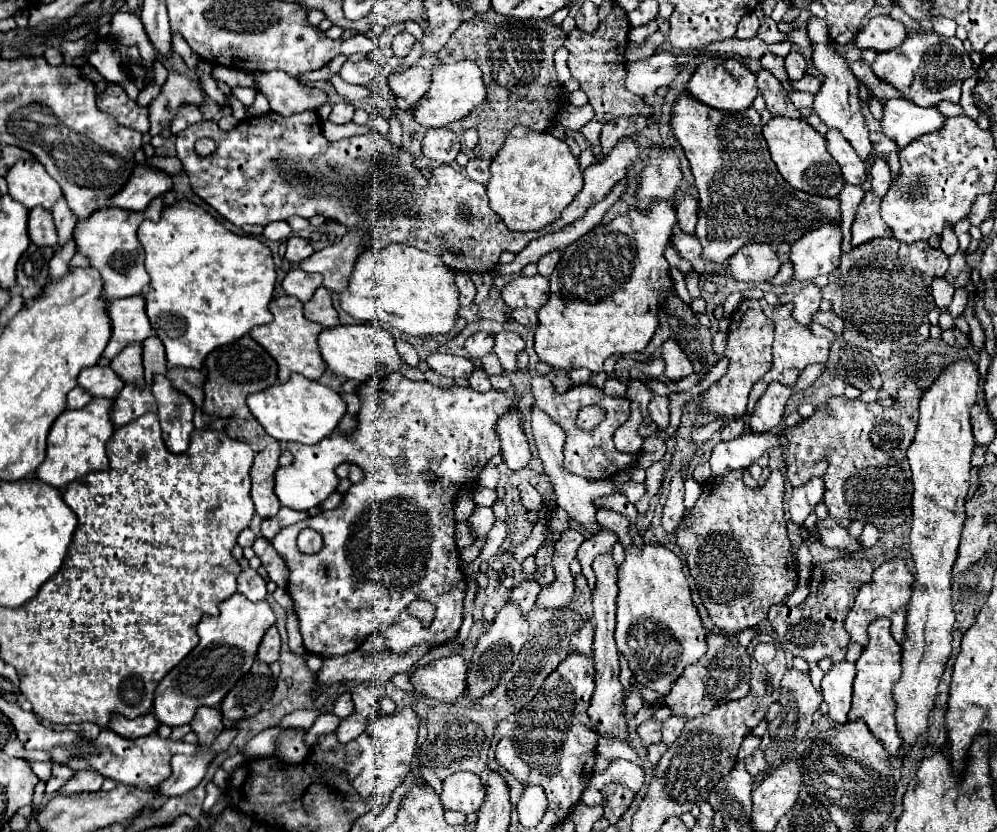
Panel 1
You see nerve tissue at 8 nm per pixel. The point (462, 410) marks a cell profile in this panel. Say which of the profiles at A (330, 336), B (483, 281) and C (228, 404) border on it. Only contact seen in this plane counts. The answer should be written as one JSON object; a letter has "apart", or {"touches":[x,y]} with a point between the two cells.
{"A":{"touches":[407,377]},"B":"apart","C":{"touches":[274,487]}}

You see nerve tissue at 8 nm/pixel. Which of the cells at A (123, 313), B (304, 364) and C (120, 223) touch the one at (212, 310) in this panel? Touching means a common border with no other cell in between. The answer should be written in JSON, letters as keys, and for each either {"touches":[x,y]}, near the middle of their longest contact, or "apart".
{"A":{"touches":[147,314]},"B":{"touches":[266,323]},"C":{"touches":[143,248]}}

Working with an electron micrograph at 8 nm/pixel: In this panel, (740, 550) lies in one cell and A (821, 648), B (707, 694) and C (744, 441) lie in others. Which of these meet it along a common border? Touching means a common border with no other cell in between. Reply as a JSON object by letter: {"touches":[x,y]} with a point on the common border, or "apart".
{"A":{"touches":[771,606]},"B":{"touches":[730,634]},"C":{"touches":[727,472]}}

